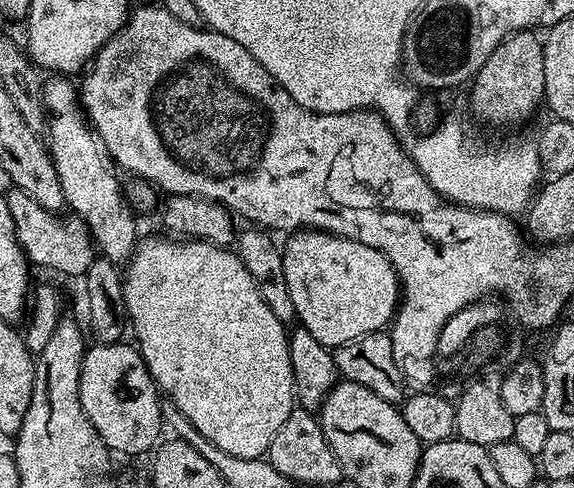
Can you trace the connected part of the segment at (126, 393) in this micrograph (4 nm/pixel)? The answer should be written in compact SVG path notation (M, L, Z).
M120 342L117 344L92 343L87 353L83 355L81 362L81 406L93 422L97 434L105 442L105 446L112 453L120 452L123 456L139 456L142 452L150 453L160 443L159 431L164 431L165 423L162 412L159 409L161 393L155 387L155 379L149 374L149 370L143 361L143 355L138 347L130 343Z

